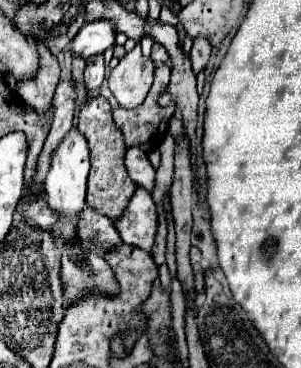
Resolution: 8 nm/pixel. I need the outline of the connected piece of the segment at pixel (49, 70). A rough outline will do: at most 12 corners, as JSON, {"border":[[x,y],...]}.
{"border":[[37,45],[39,73],[19,81],[17,93],[39,115],[53,107],[59,63]]}

